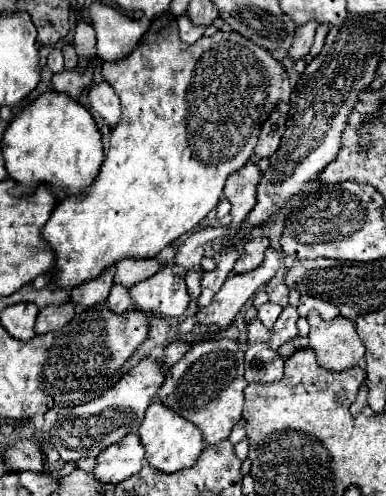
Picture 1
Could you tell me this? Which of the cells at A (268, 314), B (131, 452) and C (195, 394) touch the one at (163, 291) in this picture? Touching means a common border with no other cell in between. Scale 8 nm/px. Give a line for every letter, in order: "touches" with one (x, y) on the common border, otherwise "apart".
A: apart
B: apart
C: apart

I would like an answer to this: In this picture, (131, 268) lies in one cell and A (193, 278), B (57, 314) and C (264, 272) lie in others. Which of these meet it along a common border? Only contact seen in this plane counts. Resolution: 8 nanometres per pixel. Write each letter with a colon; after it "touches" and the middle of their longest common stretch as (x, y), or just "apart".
A: apart
B: apart
C: apart

